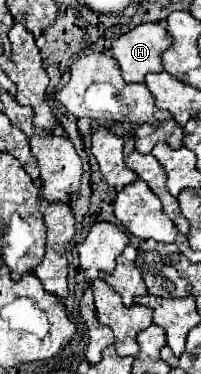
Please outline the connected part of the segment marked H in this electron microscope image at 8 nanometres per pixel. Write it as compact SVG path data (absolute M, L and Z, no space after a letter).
M141 23L113 41L113 57L119 61L125 83L141 83L147 73L163 71L161 51L169 47L169 35L161 23Z

